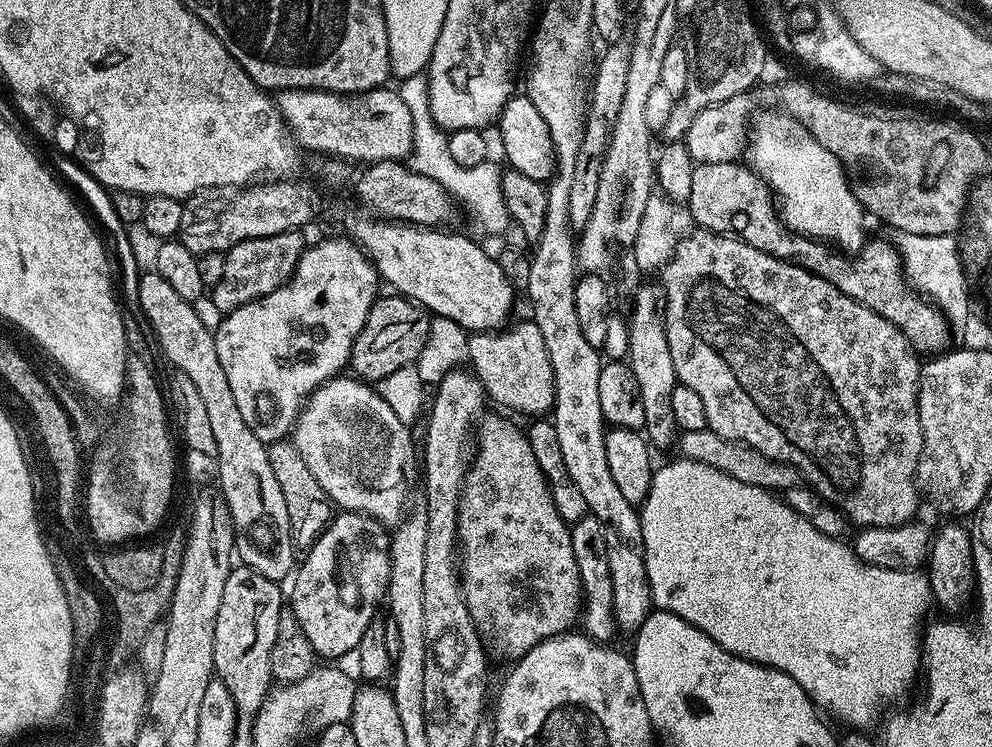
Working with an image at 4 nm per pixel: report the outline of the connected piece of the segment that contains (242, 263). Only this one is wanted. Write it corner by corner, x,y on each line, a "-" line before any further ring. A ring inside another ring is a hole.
280,231
265,238
244,238
227,249
228,257
222,261
221,282
213,287
210,297
217,310
231,310
279,285
295,267
296,259
304,248
299,231

